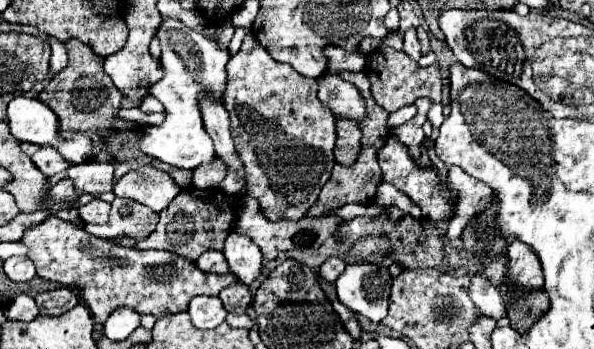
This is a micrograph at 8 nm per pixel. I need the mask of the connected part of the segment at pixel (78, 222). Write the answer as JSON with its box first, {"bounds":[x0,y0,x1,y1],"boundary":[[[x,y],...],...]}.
{"bounds":[55,208,83,228],"boundary":[[[73,208],[71,210],[59,210],[59,212],[55,212],[55,216],[61,218],[61,220],[65,220],[65,222],[71,222],[71,224],[83,228],[83,220],[79,218],[79,212],[73,210]]]}

